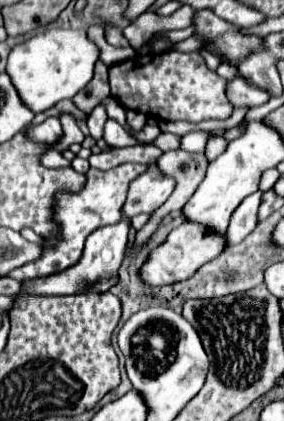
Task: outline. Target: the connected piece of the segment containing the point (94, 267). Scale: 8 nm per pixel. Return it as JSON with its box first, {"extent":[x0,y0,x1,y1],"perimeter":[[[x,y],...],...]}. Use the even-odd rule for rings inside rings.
{"extent":[30,219,130,295],"perimeter":[[[122,219],[122,221],[114,223],[114,225],[106,225],[106,227],[96,229],[94,233],[88,235],[86,247],[84,247],[84,253],[82,253],[82,259],[72,269],[66,269],[62,273],[50,275],[46,279],[34,281],[30,285],[30,293],[42,293],[42,295],[74,295],[74,293],[82,293],[88,285],[92,285],[100,277],[110,277],[110,273],[114,273],[114,269],[118,269],[120,263],[122,263],[122,259],[124,259],[124,251],[126,251],[126,243],[128,243],[128,231],[130,231],[128,219]]]}

